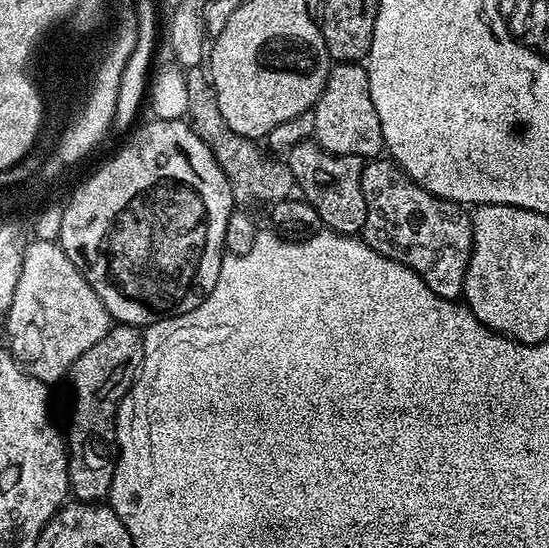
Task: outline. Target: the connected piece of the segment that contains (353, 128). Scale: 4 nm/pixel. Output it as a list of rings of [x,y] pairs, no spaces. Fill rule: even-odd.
[[[339,63],[331,66],[325,89],[312,108],[316,117],[314,139],[329,155],[355,155],[373,161],[383,154],[386,142],[380,133],[380,117],[372,105],[370,72],[362,63]]]

